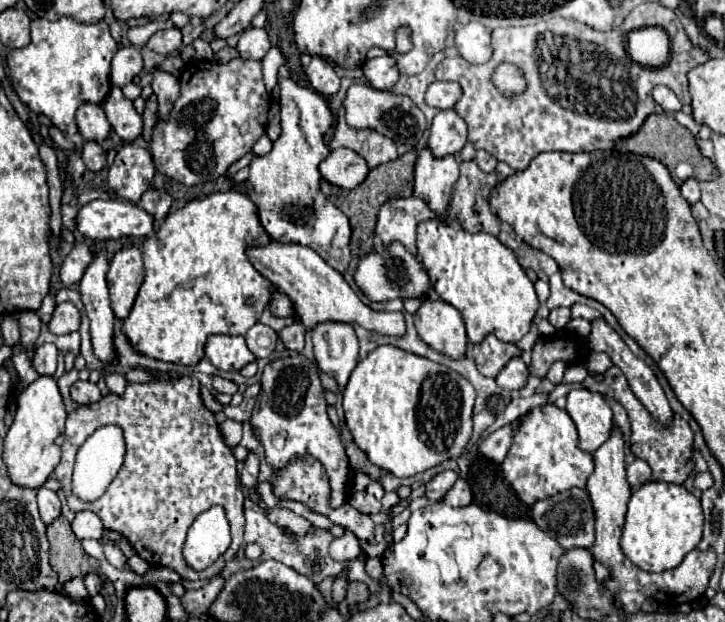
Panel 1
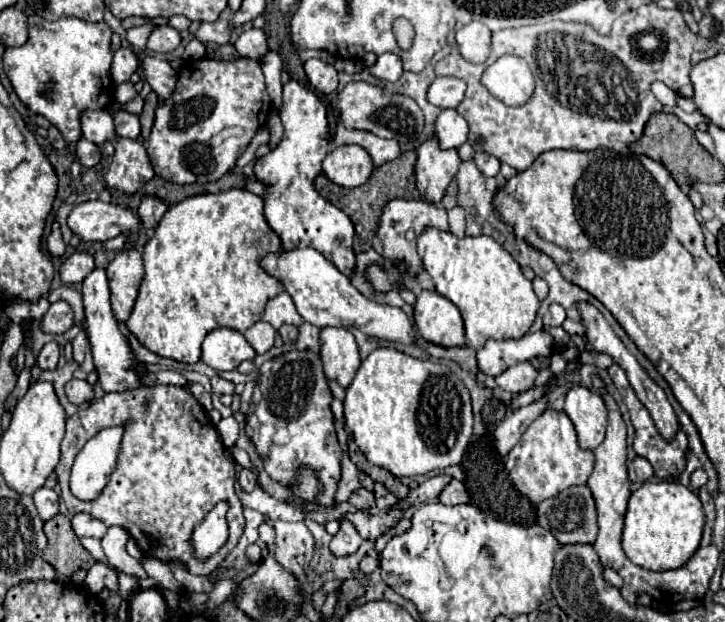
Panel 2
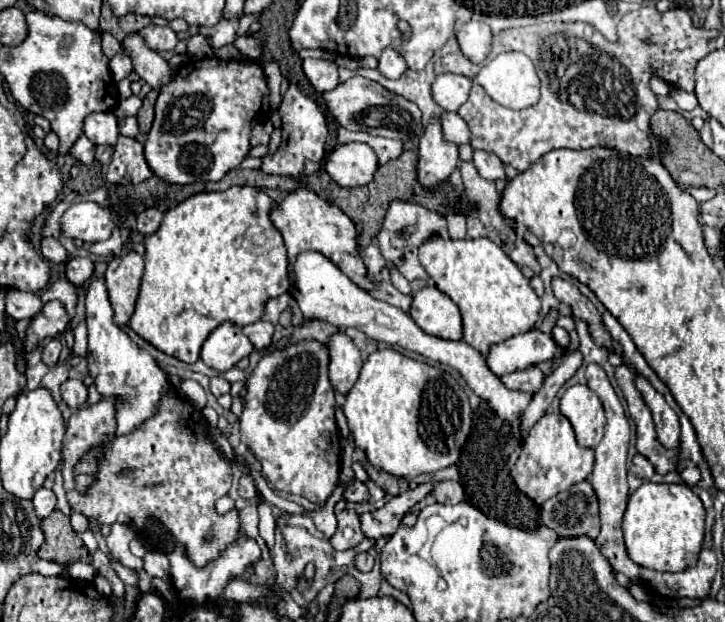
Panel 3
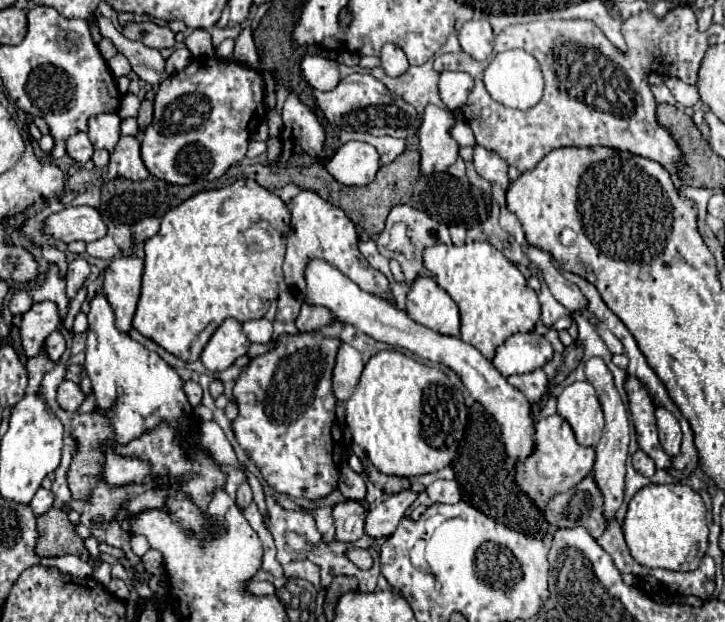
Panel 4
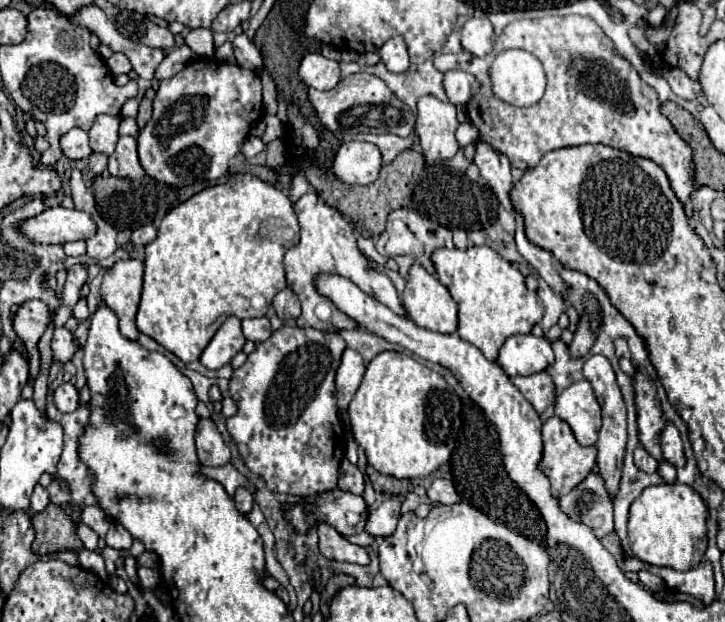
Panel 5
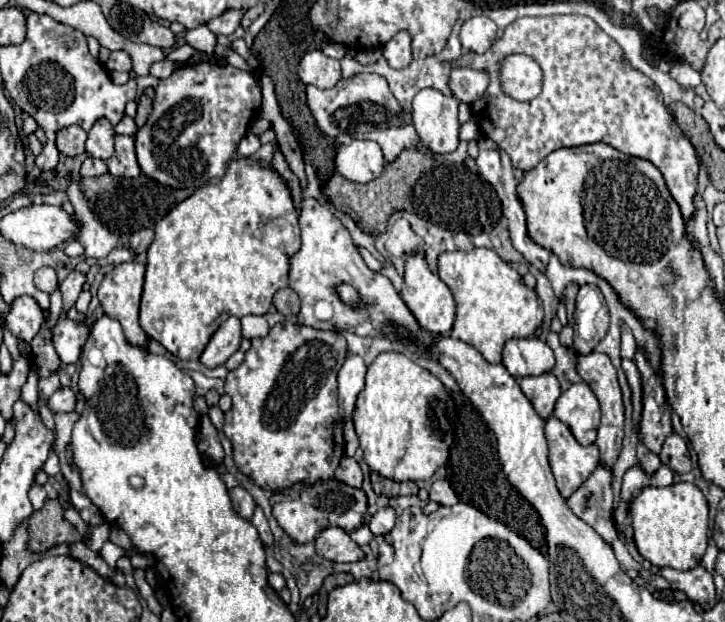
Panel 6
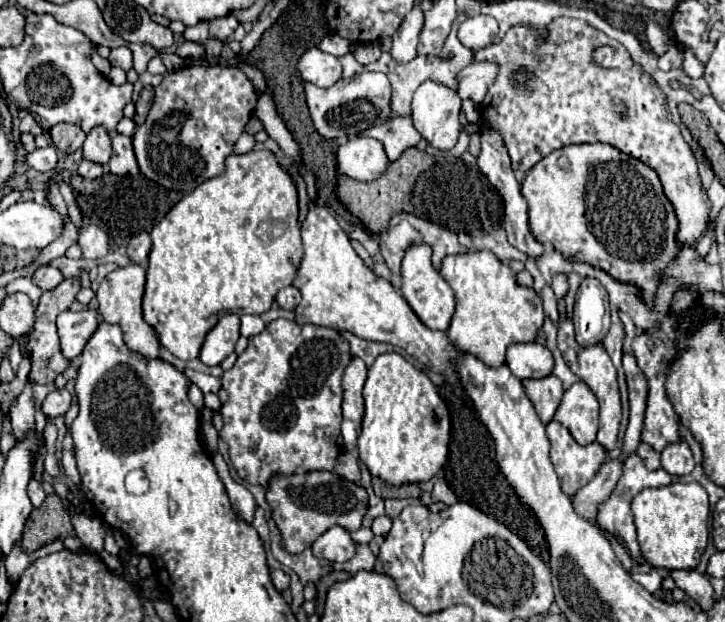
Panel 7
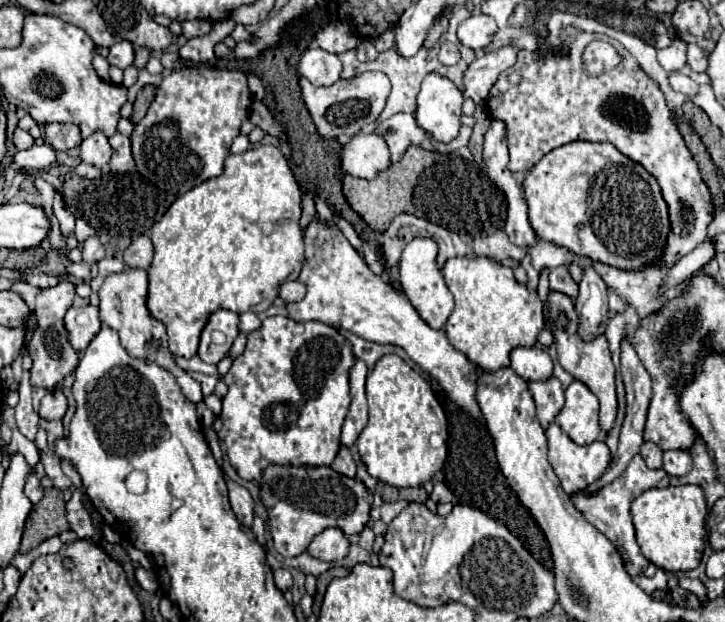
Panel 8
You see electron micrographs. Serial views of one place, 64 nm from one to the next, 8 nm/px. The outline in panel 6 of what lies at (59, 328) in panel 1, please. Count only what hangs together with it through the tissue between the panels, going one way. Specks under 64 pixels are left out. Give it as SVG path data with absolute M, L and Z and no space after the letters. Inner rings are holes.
M18 296L12 300L8 314L4 316L4 326L16 336L26 342L40 332L40 326L44 322L42 308L36 304L34 298L30 296ZM36 366L30 370L30 376L28 376L28 382L24 384L24 388L22 388L22 400L30 406L30 408L34 408L34 412L40 416L40 412L38 412L38 388L36 388L36 384L38 384L38 376L36 376Z

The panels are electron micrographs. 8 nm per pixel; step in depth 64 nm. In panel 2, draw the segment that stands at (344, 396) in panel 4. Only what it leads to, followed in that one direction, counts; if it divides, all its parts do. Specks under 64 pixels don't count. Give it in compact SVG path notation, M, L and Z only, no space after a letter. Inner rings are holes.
M322 328L320 342L320 356L328 380L336 380L340 386L348 388L360 368L358 346L352 332L346 328Z

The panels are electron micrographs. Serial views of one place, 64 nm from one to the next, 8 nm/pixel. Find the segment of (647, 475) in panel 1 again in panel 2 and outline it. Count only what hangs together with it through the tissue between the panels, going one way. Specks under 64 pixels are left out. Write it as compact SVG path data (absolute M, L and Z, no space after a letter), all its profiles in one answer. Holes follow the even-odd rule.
M636 456L628 466L628 476L630 476L632 482L646 482L648 478L652 478L652 474L654 472L652 472L650 462L642 456Z

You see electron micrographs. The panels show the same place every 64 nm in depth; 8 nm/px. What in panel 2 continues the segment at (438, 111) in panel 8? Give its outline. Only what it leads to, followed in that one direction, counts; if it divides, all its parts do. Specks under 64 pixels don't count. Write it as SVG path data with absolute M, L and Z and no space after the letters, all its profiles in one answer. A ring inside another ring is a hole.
M436 136L422 142L416 162L416 186L426 202L438 204L444 198L444 192L456 176L460 162L458 150L440 148Z

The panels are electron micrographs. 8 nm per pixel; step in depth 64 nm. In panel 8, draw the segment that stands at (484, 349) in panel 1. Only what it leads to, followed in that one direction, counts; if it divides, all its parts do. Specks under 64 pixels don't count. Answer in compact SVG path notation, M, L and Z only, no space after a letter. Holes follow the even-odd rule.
M516 348L510 354L512 370L520 374L524 380L548 380L552 376L552 358L546 350L532 348Z

